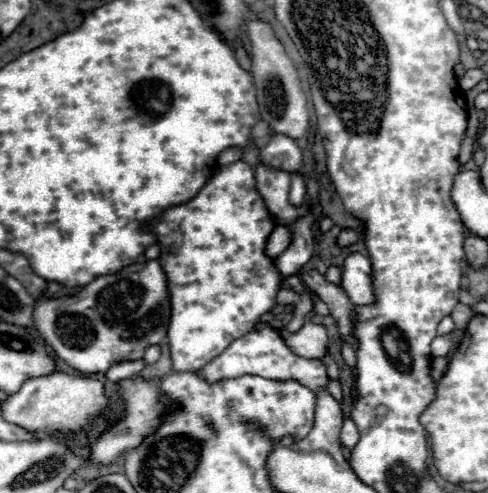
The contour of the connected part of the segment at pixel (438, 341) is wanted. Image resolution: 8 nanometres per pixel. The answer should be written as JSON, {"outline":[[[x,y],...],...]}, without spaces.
{"outline":[[[452,330],[452,332],[446,334],[446,336],[436,336],[436,338],[432,340],[432,344],[430,344],[432,356],[434,356],[434,358],[438,358],[438,356],[448,356],[448,352],[450,352],[454,346],[458,346],[460,338],[462,338],[462,332],[460,332],[460,330]]]}

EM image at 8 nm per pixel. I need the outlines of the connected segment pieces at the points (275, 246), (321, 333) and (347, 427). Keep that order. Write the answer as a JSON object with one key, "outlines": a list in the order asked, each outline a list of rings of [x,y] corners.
{"outlines":[[[[276,226],[266,240],[264,252],[270,258],[276,258],[276,256],[280,256],[280,252],[284,252],[284,248],[288,248],[288,244],[290,244],[290,230],[286,226]]],[[[306,322],[298,332],[290,334],[286,330],[280,330],[284,336],[284,342],[302,358],[324,358],[328,354],[328,334],[326,328],[320,324]]],[[[346,418],[344,420],[344,428],[342,428],[342,434],[340,434],[340,440],[346,448],[354,448],[356,442],[358,442],[358,430],[356,430],[356,424],[352,418]]]]}

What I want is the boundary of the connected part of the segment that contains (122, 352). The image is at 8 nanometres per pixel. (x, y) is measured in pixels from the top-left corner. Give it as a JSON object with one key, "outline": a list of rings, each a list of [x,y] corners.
{"outline":[[[160,260],[132,264],[118,274],[98,276],[72,296],[38,300],[36,330],[60,360],[82,374],[106,372],[112,364],[140,360],[148,346],[166,338],[170,322],[168,280]]]}

